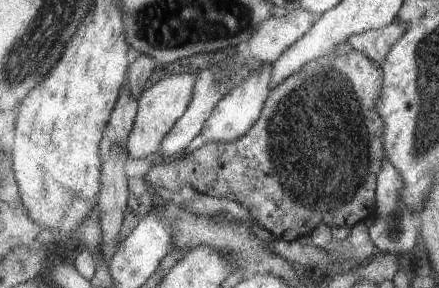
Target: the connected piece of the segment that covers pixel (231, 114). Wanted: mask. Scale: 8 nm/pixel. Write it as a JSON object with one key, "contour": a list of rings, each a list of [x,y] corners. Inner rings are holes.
{"contour":[[[265,63],[259,71],[250,74],[239,87],[235,87],[229,95],[225,95],[211,116],[207,119],[203,130],[199,136],[196,136],[185,150],[184,154],[195,152],[209,141],[230,143],[238,138],[245,136],[253,125],[259,120],[266,100],[272,91],[270,87],[272,81],[274,63]]]}

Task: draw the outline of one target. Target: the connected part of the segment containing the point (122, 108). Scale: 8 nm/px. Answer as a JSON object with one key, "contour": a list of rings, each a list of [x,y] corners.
{"contour":[[[125,81],[118,104],[110,118],[110,122],[115,128],[115,145],[129,144],[130,132],[138,113],[138,100],[137,97],[133,96],[128,82]]]}

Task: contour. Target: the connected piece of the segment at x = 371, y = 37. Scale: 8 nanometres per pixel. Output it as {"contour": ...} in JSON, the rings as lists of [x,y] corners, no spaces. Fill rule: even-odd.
{"contour":[[[397,20],[382,29],[373,29],[364,33],[352,36],[348,42],[353,49],[365,53],[374,60],[381,70],[385,66],[384,62],[389,56],[392,46],[408,31],[410,25],[399,23]]]}

